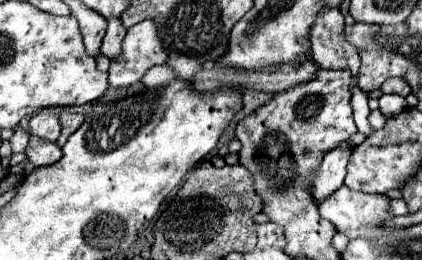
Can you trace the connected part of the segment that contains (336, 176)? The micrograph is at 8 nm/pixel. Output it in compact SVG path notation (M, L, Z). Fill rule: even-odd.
M348 141L340 143L332 151L328 151L316 171L316 177L312 181L312 195L316 195L316 201L326 199L330 193L334 193L346 177L346 163L352 155L352 145Z

